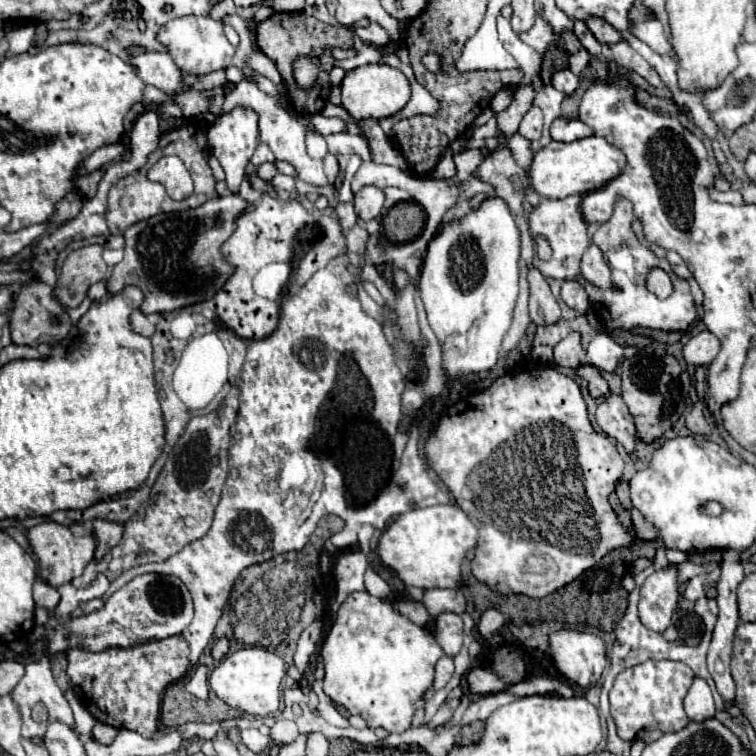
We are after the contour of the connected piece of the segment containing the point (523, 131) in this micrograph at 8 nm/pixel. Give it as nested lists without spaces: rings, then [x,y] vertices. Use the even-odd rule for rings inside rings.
[[[532,106],[526,116],[520,122],[518,134],[524,136],[526,140],[538,140],[542,136],[542,110],[538,110],[536,106]]]

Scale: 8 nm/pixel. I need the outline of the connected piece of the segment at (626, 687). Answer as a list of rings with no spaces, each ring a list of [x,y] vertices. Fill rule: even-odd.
[[[650,660],[618,674],[610,690],[612,718],[618,726],[618,736],[626,742],[634,742],[636,738],[654,742],[666,732],[682,730],[690,722],[684,714],[682,700],[688,694],[692,680],[694,672],[684,662],[672,660]]]

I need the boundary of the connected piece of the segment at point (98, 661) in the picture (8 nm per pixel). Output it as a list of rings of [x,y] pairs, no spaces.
[[[180,634],[136,644],[132,648],[110,646],[106,650],[92,652],[78,646],[68,650],[68,676],[82,706],[86,706],[98,722],[134,730],[144,738],[152,738],[158,732],[164,690],[180,680],[186,670],[188,642]]]

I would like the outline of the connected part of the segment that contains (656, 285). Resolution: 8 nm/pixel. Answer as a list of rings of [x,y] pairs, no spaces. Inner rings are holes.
[[[654,268],[646,276],[646,288],[658,298],[668,298],[672,294],[672,282],[662,268]]]

